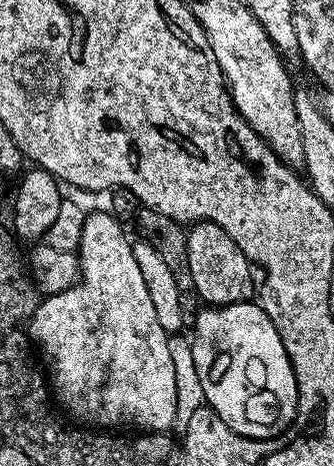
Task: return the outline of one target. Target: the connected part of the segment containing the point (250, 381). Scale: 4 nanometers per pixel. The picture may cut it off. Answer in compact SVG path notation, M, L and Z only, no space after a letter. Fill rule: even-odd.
M253 300L202 307L193 318L192 360L204 387L206 405L220 415L232 431L252 440L281 434L299 416L300 390L294 362L288 359L278 328Z

